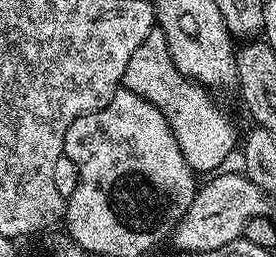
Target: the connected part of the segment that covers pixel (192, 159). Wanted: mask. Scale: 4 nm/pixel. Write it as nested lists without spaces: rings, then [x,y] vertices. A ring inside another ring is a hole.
[[[160,28],[147,32],[147,40],[135,48],[127,64],[127,72],[123,72],[121,85],[135,96],[147,100],[165,117],[179,144],[179,152],[183,152],[183,160],[187,160],[187,164],[198,175],[212,175],[219,164],[223,164],[223,159],[238,149],[239,130],[237,134],[228,112],[213,99],[216,97],[206,87],[192,82],[183,76],[183,72],[179,72],[179,68],[175,68]]]

